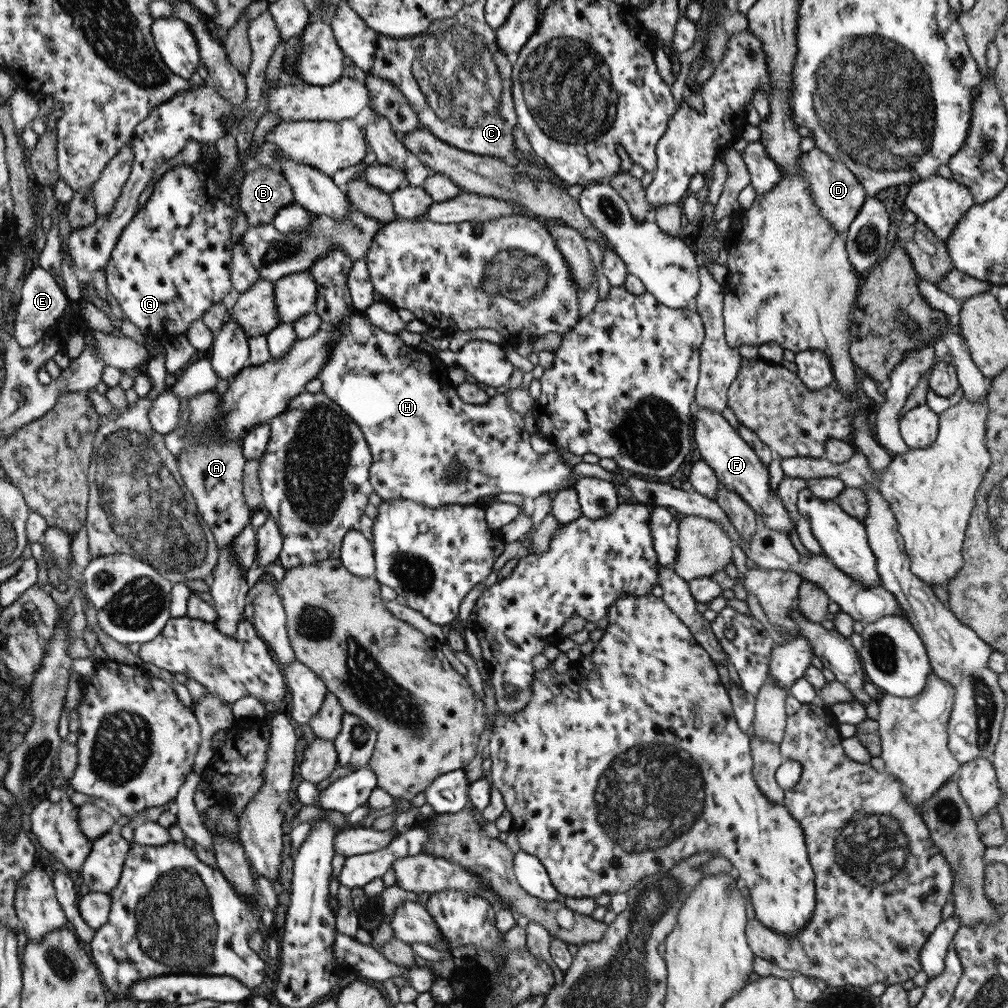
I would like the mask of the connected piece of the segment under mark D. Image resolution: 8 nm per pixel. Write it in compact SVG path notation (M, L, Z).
M812 149L800 154L798 163L805 174L805 180L811 185L811 192L814 195L814 203L820 207L820 215L830 221L830 225L842 234L849 229L850 224L860 212L862 205L866 202L867 196L864 186L844 163L833 159L828 153L820 149Z

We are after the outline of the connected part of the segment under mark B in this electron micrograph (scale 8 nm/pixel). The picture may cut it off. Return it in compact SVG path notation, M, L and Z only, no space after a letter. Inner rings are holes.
M251 165L240 188L239 206L250 226L270 223L280 208L294 202L283 174Z

